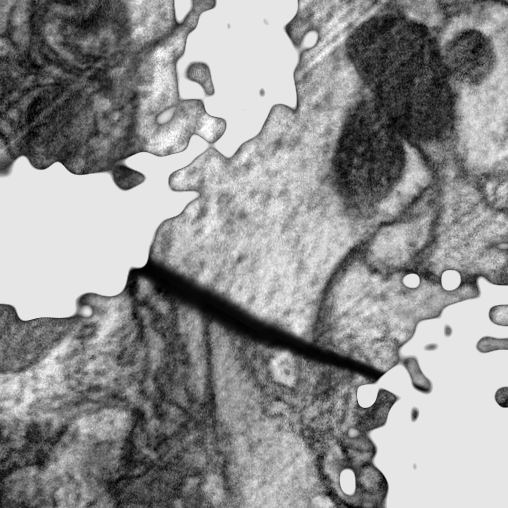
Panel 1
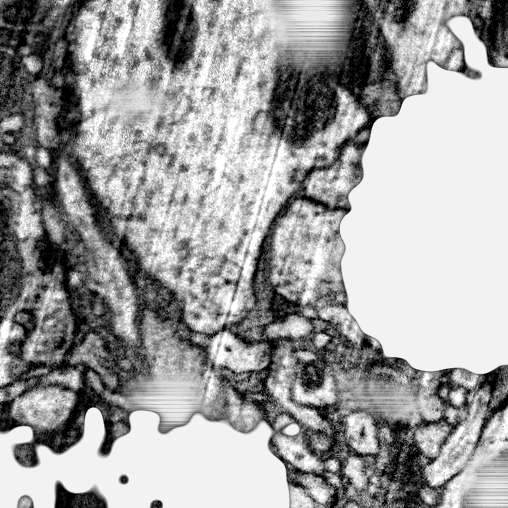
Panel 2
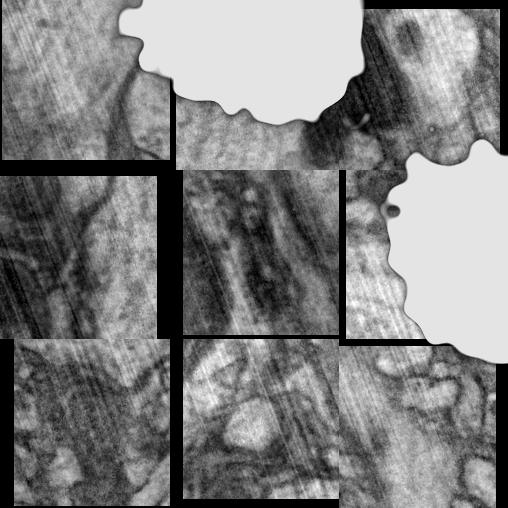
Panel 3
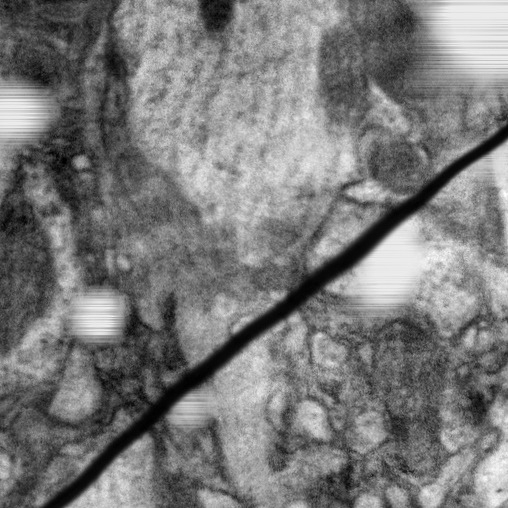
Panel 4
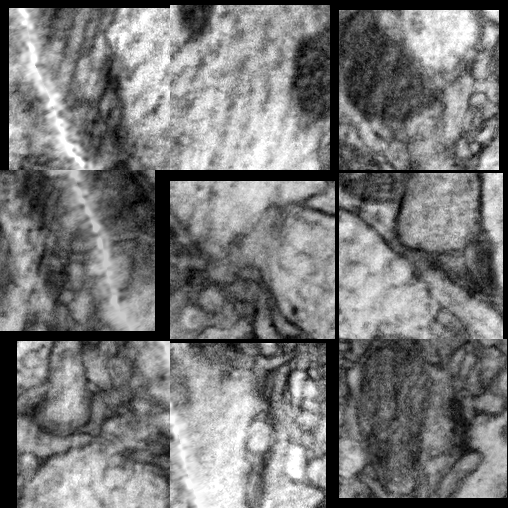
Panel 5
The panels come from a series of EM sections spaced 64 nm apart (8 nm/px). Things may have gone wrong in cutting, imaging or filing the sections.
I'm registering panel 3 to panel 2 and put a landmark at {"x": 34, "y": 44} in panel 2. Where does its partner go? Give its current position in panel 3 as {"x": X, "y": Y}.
{"x": 44, "y": 258}

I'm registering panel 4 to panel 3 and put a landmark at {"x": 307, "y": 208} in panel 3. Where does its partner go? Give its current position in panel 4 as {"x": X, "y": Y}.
{"x": 135, "y": 172}

